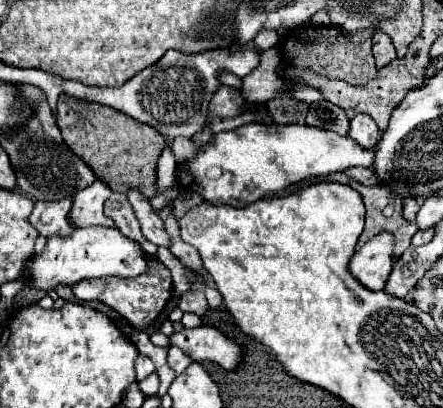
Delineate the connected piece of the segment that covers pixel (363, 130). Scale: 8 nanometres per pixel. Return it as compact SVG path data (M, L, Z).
M357 114L353 120L351 120L351 130L349 130L349 136L363 148L375 148L375 144L381 140L381 134L379 134L379 128L377 124L373 122L373 118L365 116L365 114Z

